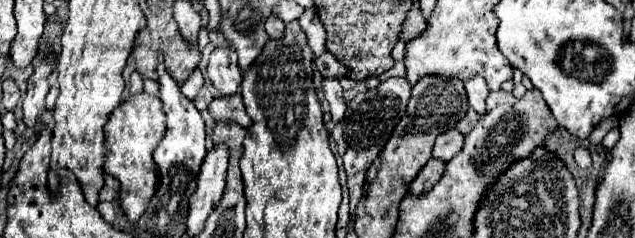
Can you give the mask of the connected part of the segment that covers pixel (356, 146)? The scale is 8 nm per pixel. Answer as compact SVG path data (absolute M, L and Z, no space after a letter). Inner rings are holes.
M388 78L378 84L378 88L368 90L364 94L356 94L346 108L346 116L332 130L332 138L336 142L336 150L344 160L346 176L348 176L348 192L350 192L350 214L356 214L356 204L364 196L366 172L370 164L380 156L390 132L398 124L398 120L406 112L406 104L410 98L410 84L404 78Z

